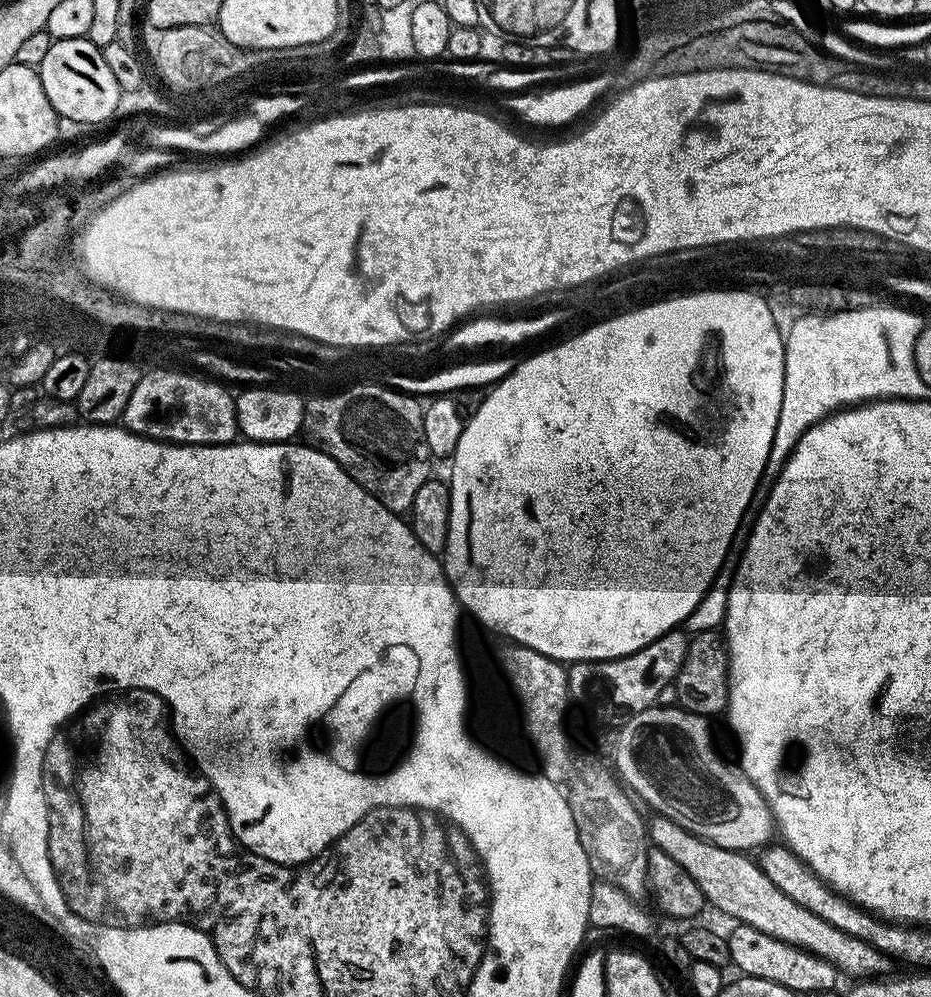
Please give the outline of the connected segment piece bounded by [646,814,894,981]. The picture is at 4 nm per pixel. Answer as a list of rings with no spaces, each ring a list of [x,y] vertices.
[[[656,814],[651,818],[653,820],[646,824],[647,839],[649,841],[652,839],[651,843],[658,850],[666,850],[666,854],[670,854],[678,862],[678,866],[682,866],[682,870],[686,870],[686,874],[690,874],[690,878],[694,878],[694,882],[698,882],[698,890],[702,890],[705,901],[711,907],[713,904],[718,911],[725,912],[732,922],[754,926],[754,930],[762,930],[762,934],[770,934],[790,946],[798,946],[802,950],[830,962],[836,967],[837,973],[844,975],[845,972],[848,976],[856,976],[852,978],[857,981],[880,978],[893,971],[891,968],[894,967],[894,964],[890,957],[882,954],[874,946],[870,946],[870,942],[862,942],[862,938],[854,938],[854,934],[846,934],[846,930],[838,930],[838,926],[830,926],[830,922],[822,922],[822,918],[818,918],[818,914],[810,914],[810,910],[806,910],[806,906],[798,906],[798,902],[794,902],[794,898],[782,894],[782,890],[778,890],[778,886],[774,886],[774,882],[770,882],[770,878],[766,878],[766,874],[762,874],[759,863],[751,855],[734,852],[731,847],[698,838],[693,832],[682,830],[682,826],[678,826],[678,822],[665,816]]]

